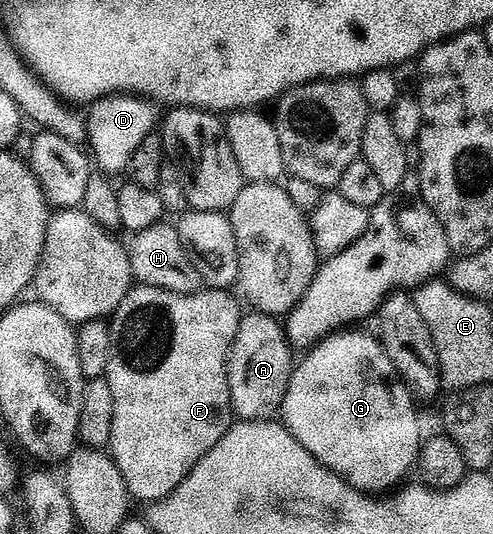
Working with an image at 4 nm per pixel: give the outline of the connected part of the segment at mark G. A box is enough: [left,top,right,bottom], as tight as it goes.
[280,330,424,494]

